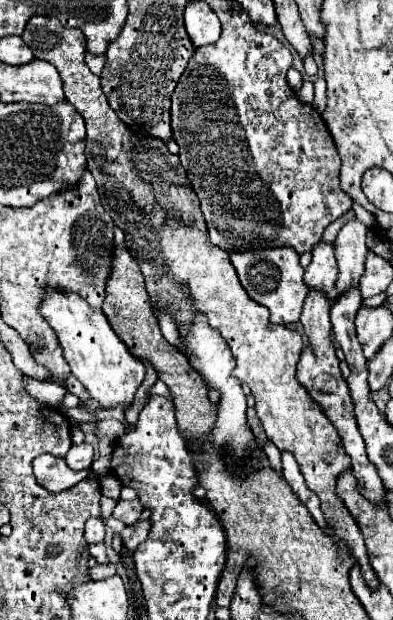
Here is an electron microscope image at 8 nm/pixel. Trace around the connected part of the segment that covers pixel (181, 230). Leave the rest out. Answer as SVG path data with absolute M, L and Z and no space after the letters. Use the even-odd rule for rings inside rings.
M32 16L26 24L22 38L26 40L26 44L30 44L34 56L38 60L40 58L48 60L50 64L54 64L58 68L62 82L64 82L66 100L82 114L82 118L86 122L88 170L92 172L92 176L98 184L98 192L102 192L102 206L106 208L106 212L112 214L114 224L118 228L122 228L126 234L126 248L130 250L130 254L134 256L134 260L138 262L138 266L146 278L146 290L152 298L152 304L158 302L160 308L168 310L176 324L180 324L182 320L190 320L190 314L196 310L208 314L210 326L220 330L220 334L224 336L224 340L228 342L228 346L232 350L232 356L236 360L236 372L234 372L236 378L246 382L252 390L252 396L256 398L256 414L264 426L266 436L278 446L278 450L288 450L294 454L296 462L300 464L300 472L306 480L306 486L312 492L316 492L320 502L322 502L322 512L328 520L328 526L334 528L334 538L346 540L348 548L354 552L356 560L360 562L362 574L366 576L366 580L376 580L376 574L370 568L370 562L366 556L364 536L356 524L356 520L352 518L352 514L344 506L344 500L336 494L336 476L342 474L346 468L350 468L350 458L342 452L340 436L338 436L336 428L332 426L332 422L328 420L328 416L324 416L320 404L314 398L310 398L310 392L306 392L306 388L296 378L296 364L300 360L302 346L304 346L302 336L296 330L286 328L285 325L271 324L268 320L268 308L254 304L254 300L250 300L250 296L246 296L246 290L242 288L242 284L236 276L236 270L228 258L228 252L220 250L218 246L214 246L208 240L208 230L206 230L206 224L204 224L204 218L200 212L198 196L190 188L190 182L186 178L184 168L180 166L178 156L166 152L166 144L162 140L152 138L142 130L134 130L134 128L126 126L118 118L118 114L110 108L106 94L102 92L102 86L100 86L100 76L92 74L84 62L84 56L86 56L84 32L80 32L78 28L68 30L58 22L58 18L52 18L52 16ZM182 280L188 280L190 294L196 300L194 304L186 304L182 300L182 294L178 292L178 284ZM176 308L186 308L186 316L178 316Z

